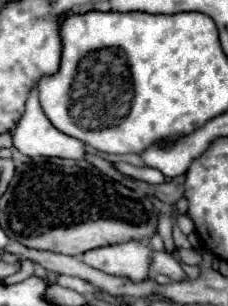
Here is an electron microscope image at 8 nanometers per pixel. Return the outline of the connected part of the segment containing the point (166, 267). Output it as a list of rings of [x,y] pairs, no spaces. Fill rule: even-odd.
[[[153,252],[153,260],[151,260],[149,268],[151,268],[151,272],[165,274],[175,282],[187,278],[185,272],[181,270],[181,266],[175,262],[175,258],[171,254],[167,254],[167,252]]]

